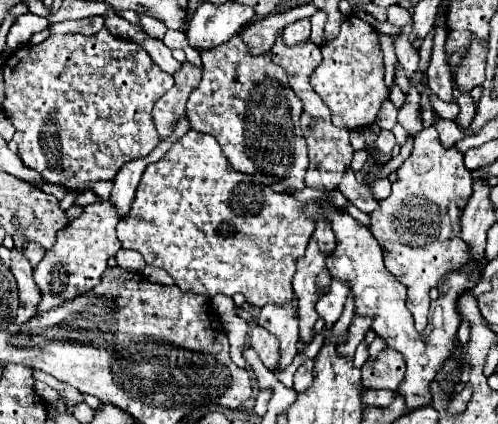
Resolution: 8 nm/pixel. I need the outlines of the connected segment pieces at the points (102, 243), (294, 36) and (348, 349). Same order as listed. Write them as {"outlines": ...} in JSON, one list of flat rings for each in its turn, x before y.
{"outlines":[[[100,201,96,205,86,205,84,213,70,221,70,225,58,231,56,245,46,251,44,259,34,269,34,281,42,291,42,303,38,303,38,313,46,313,70,299,82,295,82,291,90,291,102,279,106,271,106,261,116,255,120,249,120,241,116,237,116,225,120,217,108,201]],[[300,19,296,23,290,23,282,31,282,41,286,43,286,47,304,43,308,39,310,39,310,19]],[[356,317,346,333,346,343,342,343,342,355,354,355,356,347,362,343,366,331,370,331,372,319,370,317]]]}

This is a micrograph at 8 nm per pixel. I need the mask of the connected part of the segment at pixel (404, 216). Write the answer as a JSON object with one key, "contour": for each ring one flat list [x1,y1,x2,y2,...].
{"contour":[[426,127,414,135,412,153,396,173,398,179,392,183,390,197,382,199,380,209,370,215,370,231,384,249,386,269,406,285,406,303,414,315,415,329,424,333,428,325,430,289,470,261,468,245,460,237,460,215,470,199,472,177,464,167,464,155,456,149,446,149,434,127]]}

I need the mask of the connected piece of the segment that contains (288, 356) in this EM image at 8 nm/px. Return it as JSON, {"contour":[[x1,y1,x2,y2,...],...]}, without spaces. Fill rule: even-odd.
{"contour":[[296,299,286,307,266,305,260,309,258,323,268,329,280,341,280,357,278,357,278,371,284,371,294,355,298,343,298,317,296,317]]}

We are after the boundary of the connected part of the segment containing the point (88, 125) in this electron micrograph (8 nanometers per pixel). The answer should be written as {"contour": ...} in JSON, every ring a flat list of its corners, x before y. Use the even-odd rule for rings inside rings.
{"contour":[[102,29,100,33,92,35,92,37,86,37,82,33,68,33,68,35,50,35,48,39,44,39,40,45,26,45,26,47,20,47,16,51,10,53,8,59,4,59,4,83,6,83,6,97,4,97,4,103,2,103,2,109,4,113,10,117,10,121,14,123,16,127,16,133,14,133,14,141,18,143,18,155,20,159,28,165,28,167,34,167,48,183,60,183,68,189,78,189,78,191,86,191,86,189,92,189,96,181,102,181,102,179,114,179,114,175,118,173,118,169,124,165,124,163,130,163,134,159,140,159,140,157,146,157,158,143,160,143,160,137,156,133,156,127,154,127,154,119,152,119,152,107,154,103,168,91,172,89,174,85,174,77,166,71,162,71,152,59,150,55,140,49,138,43,130,41,130,39,120,39,120,37,114,37,112,33,108,33,108,29]]}

